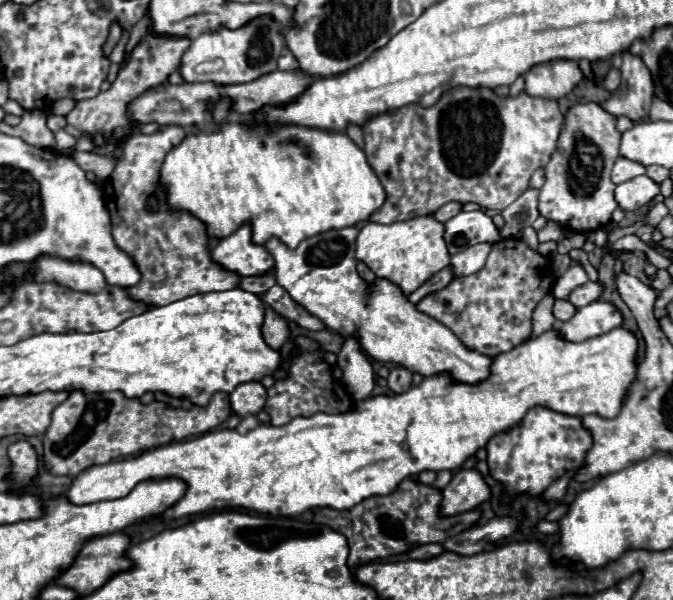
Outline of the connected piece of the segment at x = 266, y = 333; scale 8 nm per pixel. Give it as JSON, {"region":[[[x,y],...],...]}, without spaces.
{"region":[[[266,308],[266,318],[264,318],[264,326],[262,326],[262,336],[264,342],[272,348],[272,350],[280,350],[282,344],[288,340],[290,332],[286,326],[286,320],[282,316],[278,316],[272,308]]]}

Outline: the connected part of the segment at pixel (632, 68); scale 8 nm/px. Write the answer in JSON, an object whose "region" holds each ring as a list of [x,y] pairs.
{"region":[[[624,52],[622,62],[622,84],[618,90],[602,104],[602,108],[614,116],[626,116],[632,122],[640,122],[648,118],[648,110],[654,98],[654,84],[648,68],[642,60],[630,52]]]}

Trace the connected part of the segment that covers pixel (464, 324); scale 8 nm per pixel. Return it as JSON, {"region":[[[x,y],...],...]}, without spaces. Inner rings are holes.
{"region":[[[506,238],[492,246],[480,272],[454,278],[446,288],[422,298],[418,310],[448,326],[468,348],[486,356],[498,356],[530,336],[532,310],[550,292],[554,280],[550,258],[530,250],[518,238]]]}

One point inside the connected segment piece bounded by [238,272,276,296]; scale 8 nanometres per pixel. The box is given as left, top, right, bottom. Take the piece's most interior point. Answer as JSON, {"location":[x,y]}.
{"location":[257,285]}

